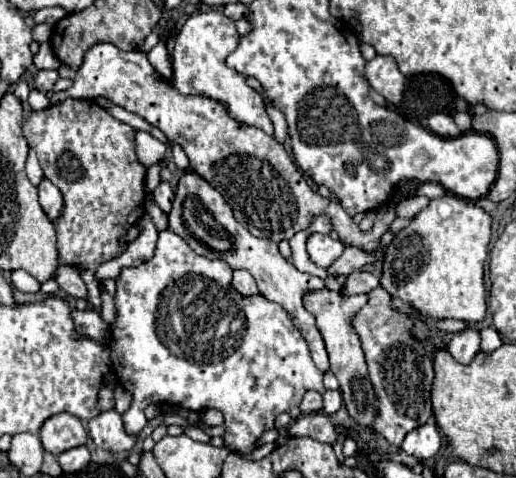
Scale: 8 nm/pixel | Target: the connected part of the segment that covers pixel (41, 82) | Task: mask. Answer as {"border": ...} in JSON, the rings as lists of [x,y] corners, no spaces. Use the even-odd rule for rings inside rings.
{"border":[[[39,71],[35,75],[35,89],[41,93],[49,93],[53,89],[53,85],[57,83],[59,73],[57,71]]]}

